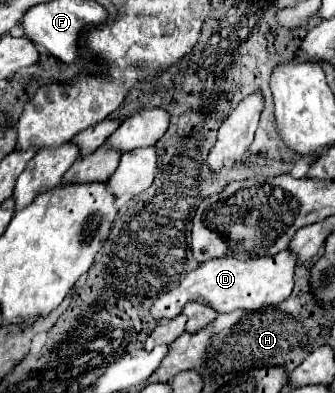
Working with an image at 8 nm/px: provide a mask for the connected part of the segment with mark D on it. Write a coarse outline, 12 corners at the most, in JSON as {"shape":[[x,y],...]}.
{"shape":[[297,254],[199,264],[153,302],[175,318],[189,300],[257,310],[293,292]]}

